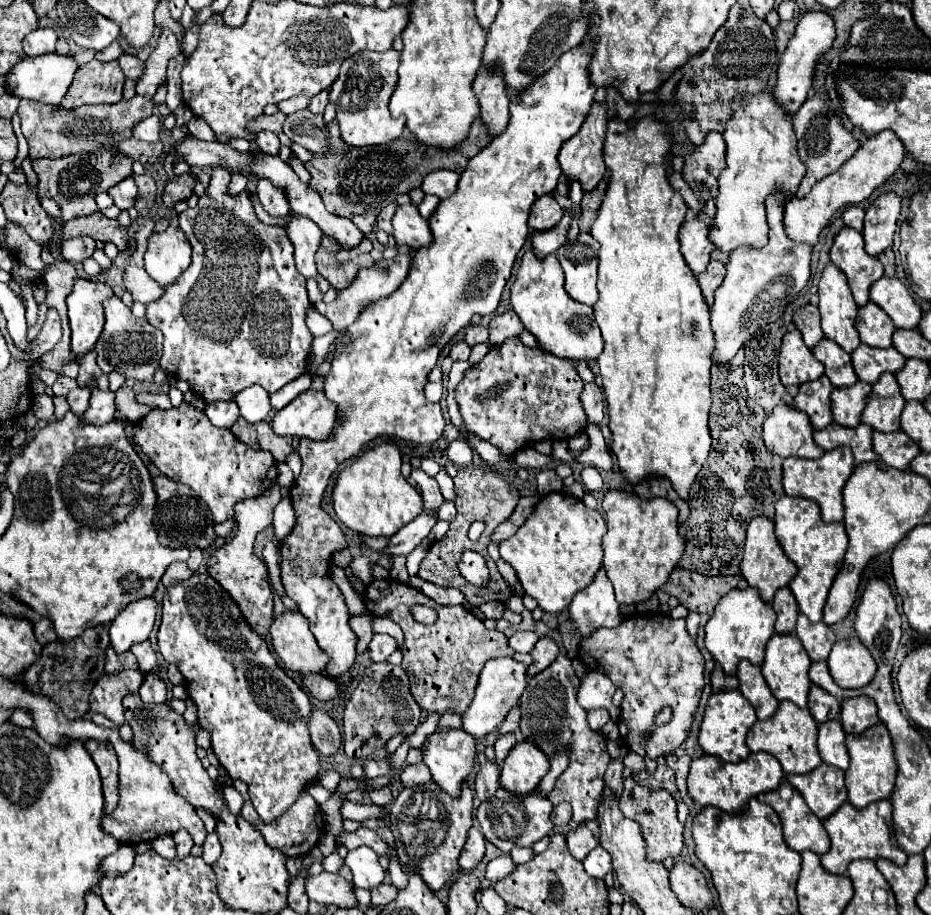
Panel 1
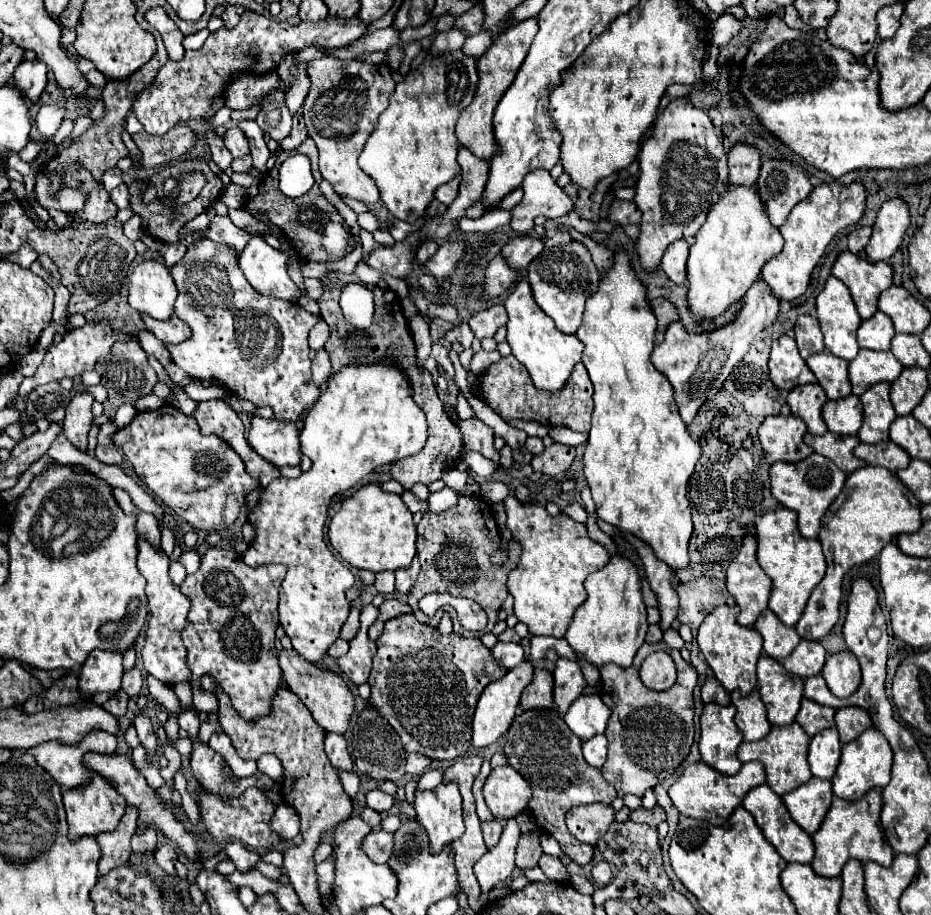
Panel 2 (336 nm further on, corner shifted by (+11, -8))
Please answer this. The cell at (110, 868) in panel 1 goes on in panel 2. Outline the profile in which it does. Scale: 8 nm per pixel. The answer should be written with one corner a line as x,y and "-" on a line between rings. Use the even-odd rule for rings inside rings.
168,844
161,845
157,851
155,851
155,861
161,865
161,869
167,873
167,875
175,875
175,861
178,859
178,853
175,849

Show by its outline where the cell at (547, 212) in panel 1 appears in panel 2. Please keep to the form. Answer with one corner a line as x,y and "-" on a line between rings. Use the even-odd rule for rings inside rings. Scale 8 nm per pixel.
517,235
501,249
501,255
505,257
507,265
513,267
513,271
523,271
541,251
543,251
541,239
535,239
531,235

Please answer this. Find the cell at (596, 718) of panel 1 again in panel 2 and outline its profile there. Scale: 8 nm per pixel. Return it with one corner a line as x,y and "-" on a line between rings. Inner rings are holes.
597,735
589,741
583,741
583,755
591,767
601,769
607,757
607,739
603,735

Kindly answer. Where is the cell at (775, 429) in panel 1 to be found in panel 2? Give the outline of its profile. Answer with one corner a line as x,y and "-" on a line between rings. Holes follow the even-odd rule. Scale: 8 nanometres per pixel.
789,415
789,417
767,417
759,427
759,441
763,445
765,457
769,463
787,461
797,463
813,453
809,445
805,445
803,435
807,427
803,419

